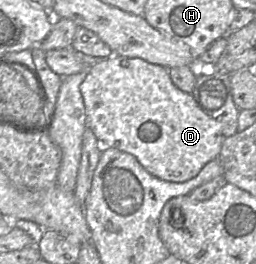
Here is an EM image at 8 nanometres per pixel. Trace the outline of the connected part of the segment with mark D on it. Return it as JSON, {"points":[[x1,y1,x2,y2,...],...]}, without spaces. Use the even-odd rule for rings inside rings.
{"points":[[120,55,92,59,80,91,88,126,101,146,133,155,159,179,188,181,208,162,219,158,225,139,221,124,200,108,193,94,180,90,172,82,164,66]]}

